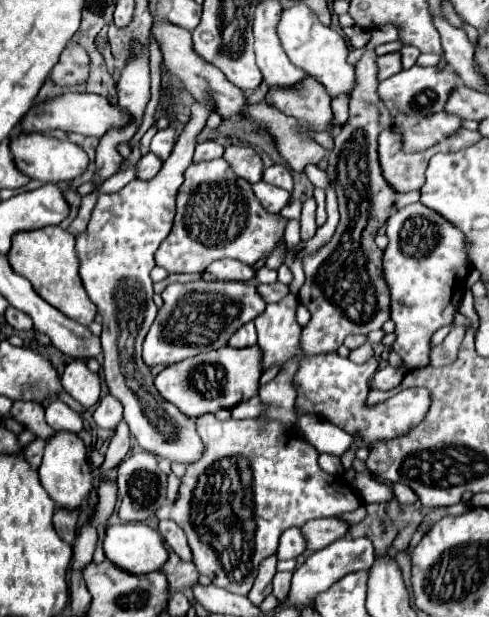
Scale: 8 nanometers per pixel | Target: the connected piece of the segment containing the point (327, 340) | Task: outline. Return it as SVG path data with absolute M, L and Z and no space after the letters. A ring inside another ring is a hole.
M366 49L356 63L358 87L350 101L350 117L334 139L334 149L328 157L328 179L336 189L340 205L340 223L332 241L316 255L304 259L306 281L298 291L300 303L312 313L310 323L302 329L302 349L308 355L336 351L348 335L368 335L380 329L390 319L390 291L384 279L382 251L376 247L374 237L386 225L396 191L384 179L378 163L378 77L376 53Z

